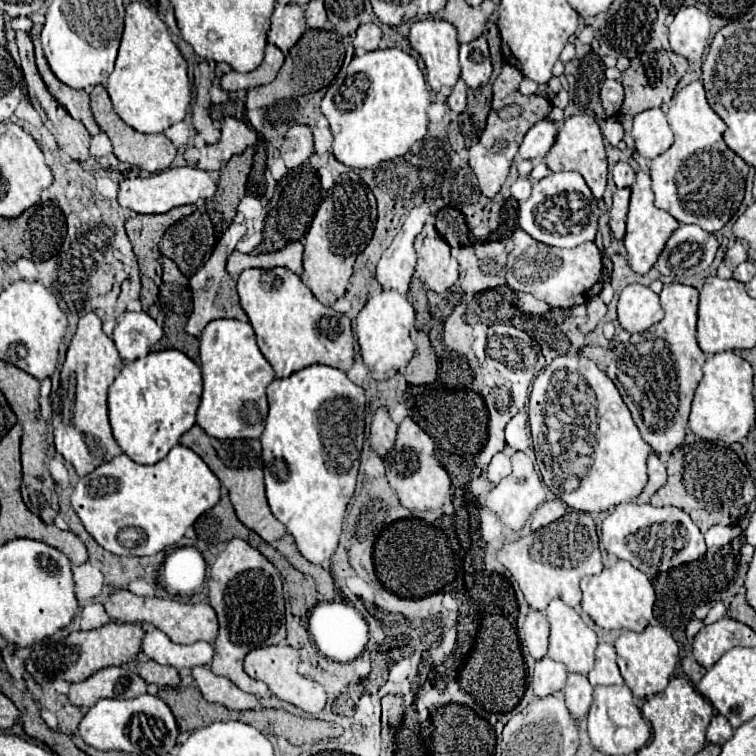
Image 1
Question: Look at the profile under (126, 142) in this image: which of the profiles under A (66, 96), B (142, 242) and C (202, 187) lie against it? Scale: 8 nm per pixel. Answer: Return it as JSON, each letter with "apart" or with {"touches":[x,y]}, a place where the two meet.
{"A":{"touches":[92,114]},"B":"apart","C":{"touches":[161,170]}}

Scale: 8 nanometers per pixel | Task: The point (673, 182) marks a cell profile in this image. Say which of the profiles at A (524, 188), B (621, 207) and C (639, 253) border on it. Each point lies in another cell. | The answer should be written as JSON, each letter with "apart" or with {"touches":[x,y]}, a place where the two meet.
{"A":"apart","B":"apart","C":{"touches":[659,207]}}

